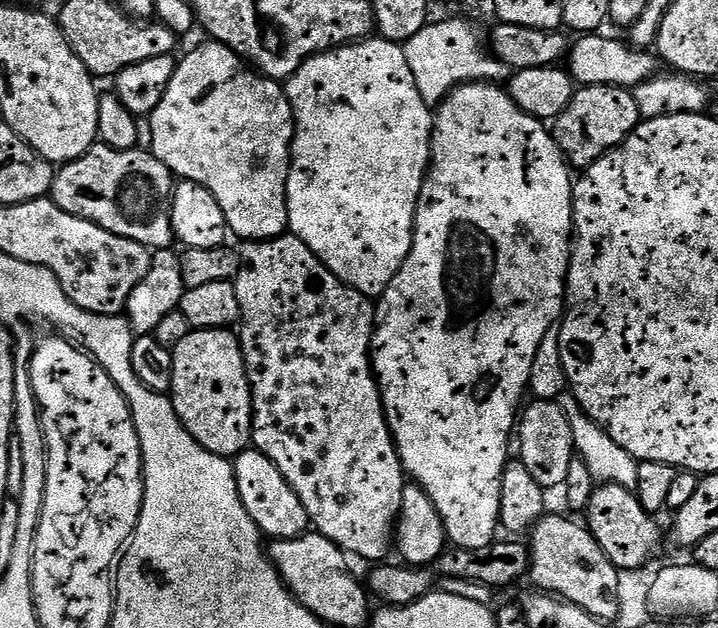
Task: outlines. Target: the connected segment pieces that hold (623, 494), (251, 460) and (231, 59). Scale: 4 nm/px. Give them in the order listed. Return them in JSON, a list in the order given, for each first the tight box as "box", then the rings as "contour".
[{"box":[586,484,660,573],"contour":[[[600,484],[593,490],[589,506],[586,511],[586,527],[592,533],[593,538],[602,546],[606,558],[614,562],[614,566],[620,569],[621,573],[636,572],[644,568],[652,560],[652,555],[660,548],[660,528],[656,525],[657,517],[641,506],[636,497],[635,491],[630,488],[619,488],[616,484]]]},{"box":[234,450,310,541],"contour":[[[245,450],[235,457],[234,467],[238,494],[242,498],[242,506],[246,506],[246,514],[260,527],[265,537],[272,536],[273,541],[293,540],[296,536],[305,535],[309,531],[310,521],[306,506],[294,494],[290,482],[282,478],[282,470],[266,458],[266,454],[255,450]]]},{"box":[151,42,296,242],"contour":[[[207,42],[200,44],[193,52],[188,52],[176,65],[174,74],[170,78],[170,86],[166,86],[166,94],[162,102],[151,114],[153,126],[152,155],[158,157],[166,167],[171,170],[181,181],[192,180],[195,184],[201,184],[222,206],[222,214],[226,218],[231,235],[241,236],[241,241],[251,242],[254,240],[273,240],[275,236],[285,235],[288,227],[288,171],[292,165],[292,139],[296,133],[296,119],[292,116],[292,107],[288,101],[288,95],[284,93],[283,87],[275,80],[269,80],[263,75],[257,74],[240,55],[234,50],[227,48],[225,44]]]}]

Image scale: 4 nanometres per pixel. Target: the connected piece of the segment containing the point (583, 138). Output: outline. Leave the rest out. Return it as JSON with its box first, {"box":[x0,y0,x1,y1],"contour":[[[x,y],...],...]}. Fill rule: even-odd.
{"box":[554,85,642,170],"contour":[[[590,85],[577,87],[570,106],[554,121],[556,145],[573,169],[583,170],[607,152],[613,152],[624,139],[642,123],[635,95],[629,89]]]}

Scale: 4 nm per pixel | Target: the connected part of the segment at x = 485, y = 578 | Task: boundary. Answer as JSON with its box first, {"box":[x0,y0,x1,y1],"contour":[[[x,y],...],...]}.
{"box":[366,542,530,608],"contour":[[[493,542],[488,548],[482,550],[466,550],[465,548],[458,548],[455,546],[449,547],[444,553],[439,556],[434,565],[434,571],[437,576],[432,573],[433,569],[428,566],[399,566],[395,568],[394,565],[385,563],[383,566],[376,566],[372,573],[366,579],[366,588],[373,597],[376,596],[381,600],[381,605],[391,606],[394,608],[405,608],[408,604],[418,602],[422,597],[427,596],[429,592],[433,591],[434,585],[437,583],[438,577],[448,577],[450,579],[466,579],[472,583],[484,584],[486,587],[493,590],[499,588],[508,588],[515,580],[520,580],[529,575],[530,572],[530,548],[527,543],[524,544],[500,544],[501,542]]]}

